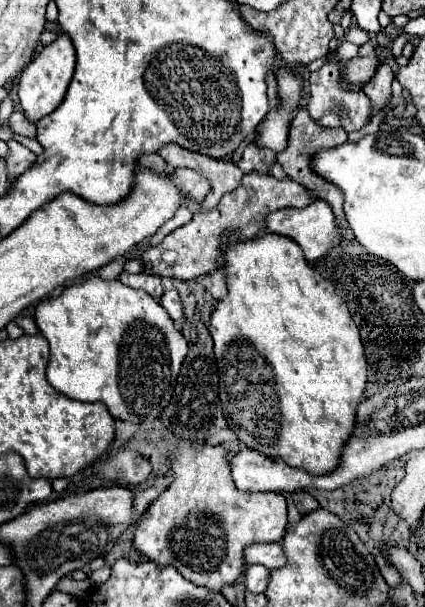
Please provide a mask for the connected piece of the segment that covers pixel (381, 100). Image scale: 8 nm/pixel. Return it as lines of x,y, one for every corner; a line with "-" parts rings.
379,65
377,73
373,75
373,79
369,83
365,83
363,93
369,97
371,101
371,109
373,113
379,113
379,109
383,111
383,107
389,103
391,99
391,81
393,81
393,71
389,65

